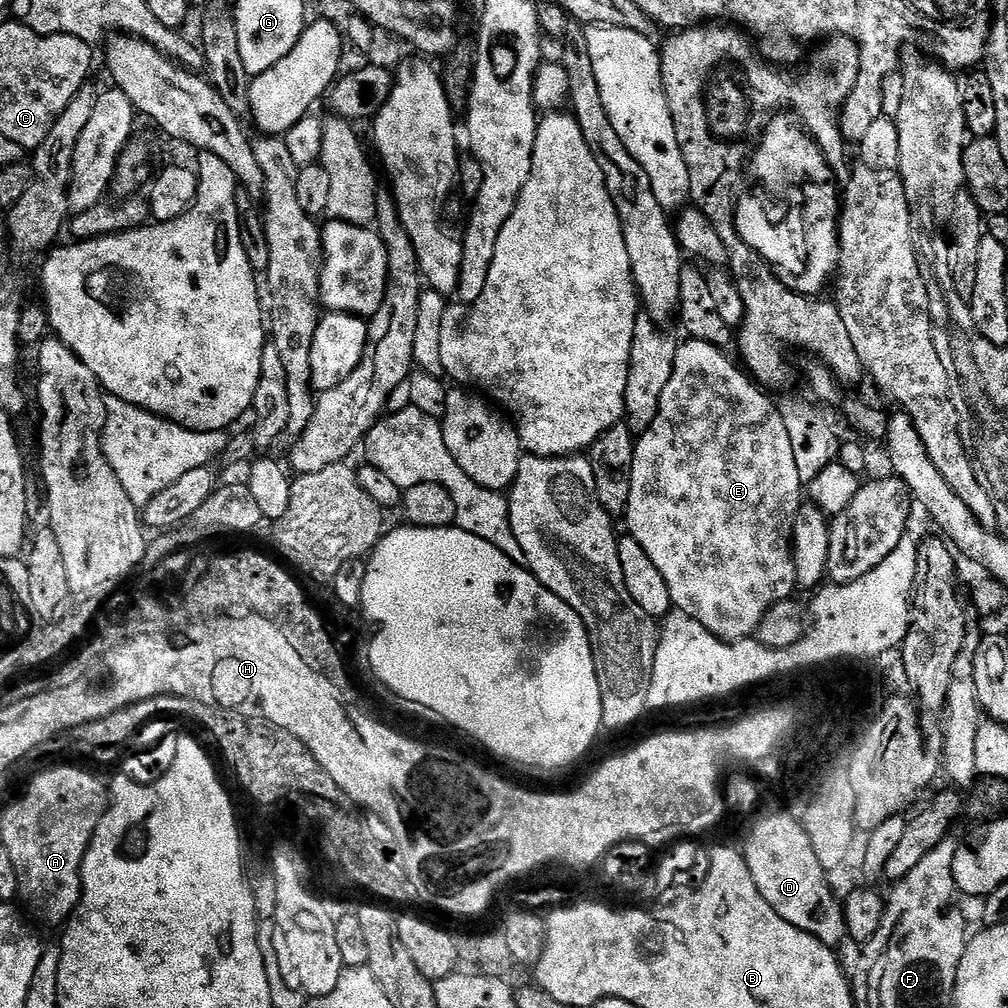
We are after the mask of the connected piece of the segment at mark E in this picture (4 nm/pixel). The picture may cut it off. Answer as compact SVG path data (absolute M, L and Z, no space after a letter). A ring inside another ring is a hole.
M684 340L676 350L674 358L674 374L670 374L670 382L666 382L666 390L662 390L662 402L658 406L658 414L652 425L639 433L634 450L634 462L630 474L630 494L628 498L627 535L632 536L646 550L650 562L658 566L658 574L666 578L666 590L670 590L672 607L677 612L690 614L694 622L702 622L710 634L719 640L747 640L755 633L762 618L778 602L789 599L792 591L797 591L796 571L792 557L792 523L802 507L802 483L799 480L797 463L794 462L793 447L790 446L789 435L782 414L777 408L777 401L768 396L761 385L757 384L743 367L732 365L733 357L721 352L710 342Z

